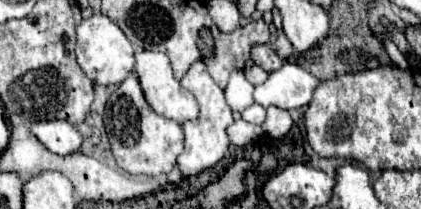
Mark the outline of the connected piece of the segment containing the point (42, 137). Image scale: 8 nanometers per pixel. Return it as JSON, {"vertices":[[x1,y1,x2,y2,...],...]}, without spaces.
{"vertices":[[42,120,30,124,32,134,58,156,68,156,82,150,82,134,66,120]]}

